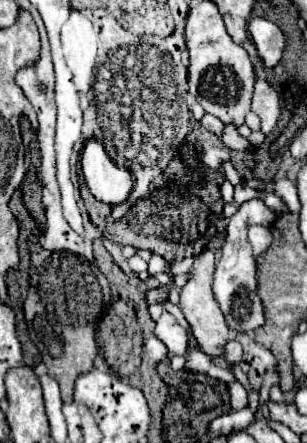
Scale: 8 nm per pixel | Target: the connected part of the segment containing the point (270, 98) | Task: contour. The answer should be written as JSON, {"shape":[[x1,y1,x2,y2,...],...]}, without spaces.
{"shape":[[257,79,255,83,255,95,253,95,253,111,261,117,261,131,267,135,273,131,277,119,279,119,279,95,277,91,265,81]]}

